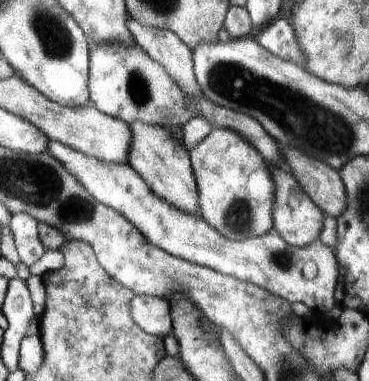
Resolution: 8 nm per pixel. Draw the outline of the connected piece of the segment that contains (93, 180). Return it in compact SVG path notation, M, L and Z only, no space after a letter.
M50 140L46 153L61 161L63 166L98 198L98 201L117 210L131 225L141 231L151 245L158 246L166 253L258 285L290 303L300 301L312 311L324 313L337 304L333 291L340 274L338 260L334 250L324 244L321 238L305 247L292 246L275 231L275 228L271 228L262 236L231 241L223 237L202 217L175 209L163 201L147 186L129 162L97 161L53 140Z

